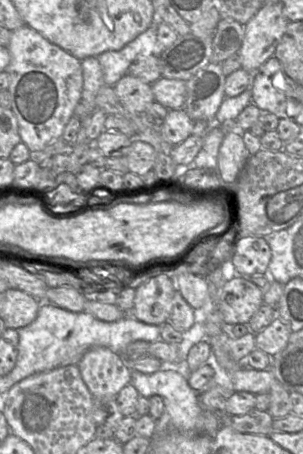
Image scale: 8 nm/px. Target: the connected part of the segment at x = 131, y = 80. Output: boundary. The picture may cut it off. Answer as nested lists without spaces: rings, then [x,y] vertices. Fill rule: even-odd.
[[[125,74],[115,85],[114,90],[121,104],[130,113],[143,113],[155,102],[151,84]]]

